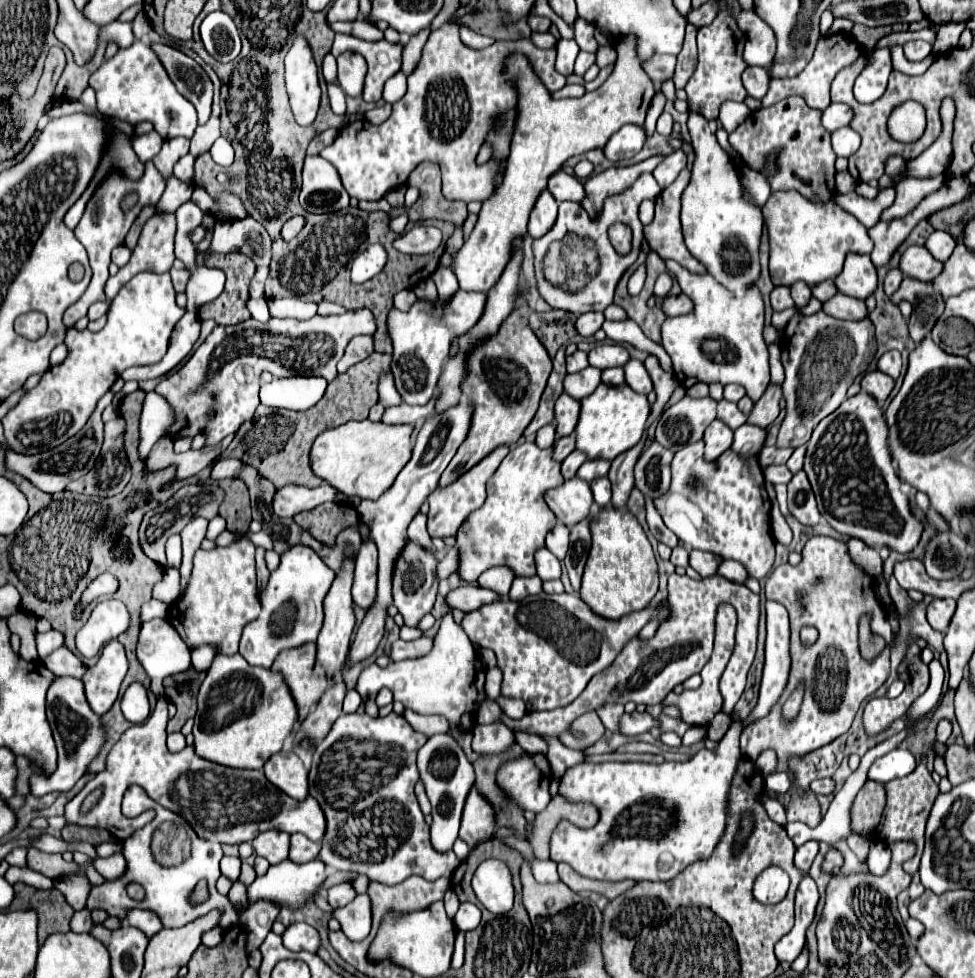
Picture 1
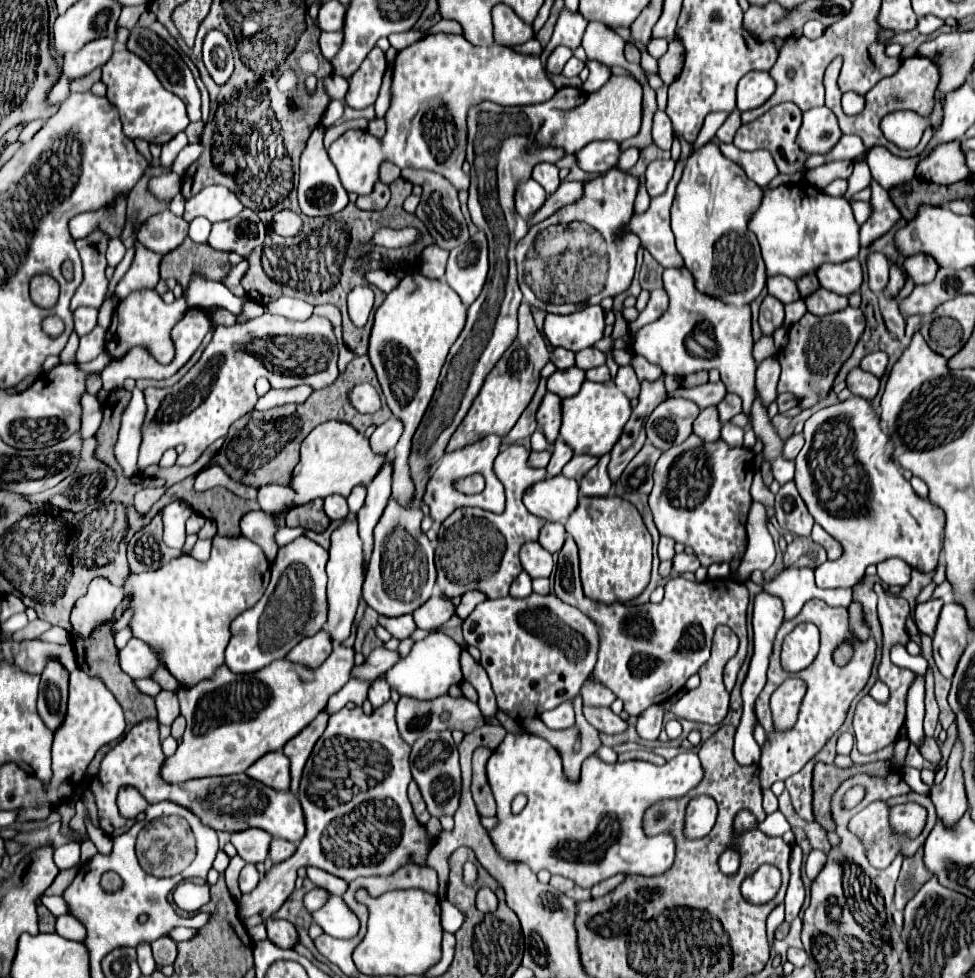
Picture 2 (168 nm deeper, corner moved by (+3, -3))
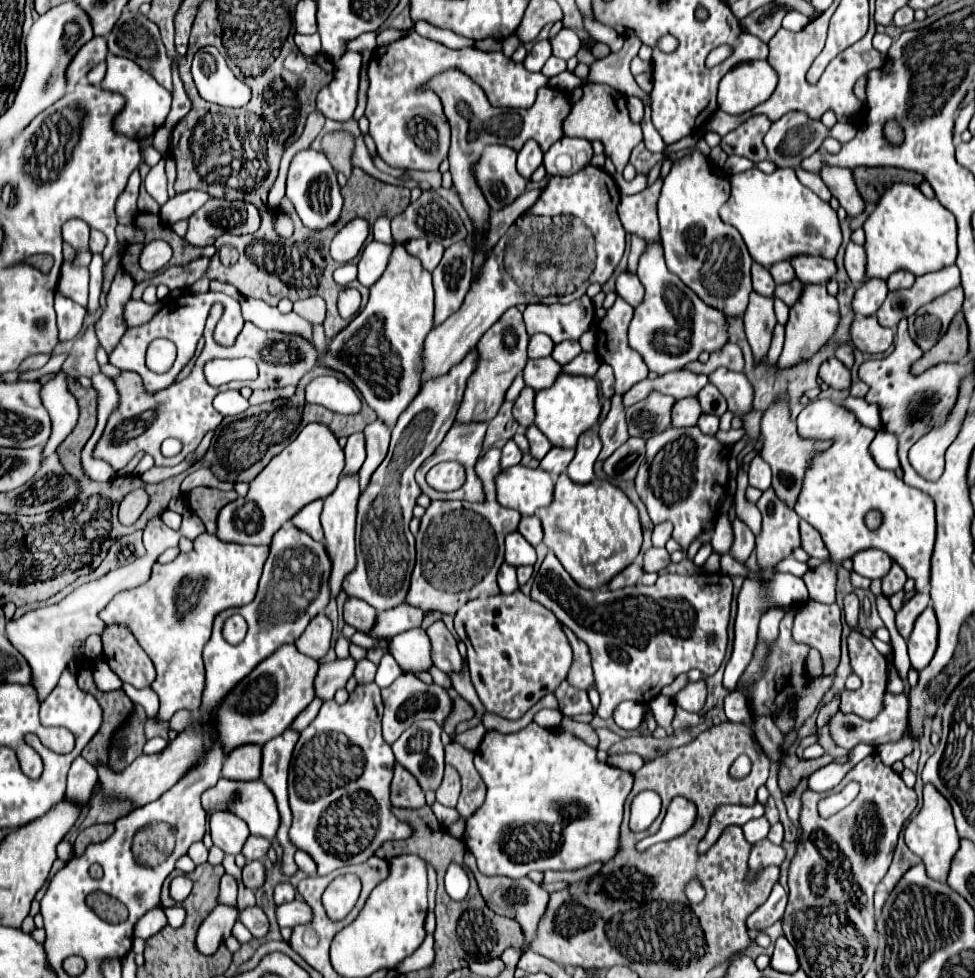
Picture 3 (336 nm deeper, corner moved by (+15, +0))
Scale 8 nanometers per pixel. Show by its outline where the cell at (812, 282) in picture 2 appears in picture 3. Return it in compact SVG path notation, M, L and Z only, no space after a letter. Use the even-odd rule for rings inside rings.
M780 261L776 265L772 265L768 271L772 271L772 279L780 285L780 283L788 283L792 281L796 275L794 275L794 269L788 261Z

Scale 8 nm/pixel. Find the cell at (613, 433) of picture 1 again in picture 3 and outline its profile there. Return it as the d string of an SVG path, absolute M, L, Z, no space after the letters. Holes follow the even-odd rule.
M560 373L560 377L556 377L552 387L536 391L534 409L536 409L534 425L548 437L548 441L556 447L574 449L580 433L594 427L598 423L598 417L600 417L602 403L600 403L600 393L598 393L596 379L594 377L584 377L584 375Z

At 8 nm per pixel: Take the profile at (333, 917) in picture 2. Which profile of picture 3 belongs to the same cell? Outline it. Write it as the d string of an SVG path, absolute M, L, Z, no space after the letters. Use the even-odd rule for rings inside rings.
M290 901L276 907L276 921L280 927L304 925L312 919L312 911L304 901Z

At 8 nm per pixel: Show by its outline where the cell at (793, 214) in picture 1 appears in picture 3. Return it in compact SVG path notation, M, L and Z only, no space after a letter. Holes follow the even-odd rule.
M720 169L720 177L730 183L730 199L722 205L720 217L740 231L750 257L756 263L770 267L778 261L788 261L794 255L836 257L842 243L838 215L826 201L810 193L810 189L796 179L794 169L776 169L770 175L758 169L728 175Z

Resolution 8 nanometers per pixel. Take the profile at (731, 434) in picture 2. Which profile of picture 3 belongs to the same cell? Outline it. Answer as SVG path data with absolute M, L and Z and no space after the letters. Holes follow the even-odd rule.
M702 413L700 415L700 421L696 423L698 429L706 435L714 435L718 431L718 417L716 415L708 415L708 413Z

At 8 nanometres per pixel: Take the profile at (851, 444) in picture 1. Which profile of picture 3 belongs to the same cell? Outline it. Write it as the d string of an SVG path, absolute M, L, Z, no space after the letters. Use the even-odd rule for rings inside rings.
M828 399L810 401L798 415L800 437L832 439L834 445L816 455L802 485L802 493L794 511L800 519L816 527L830 551L828 563L810 569L804 575L810 599L820 603L834 603L836 599L836 567L842 559L850 559L860 549L882 549L894 559L910 579L916 583L916 591L922 593L930 585L930 559L936 541L934 501L930 495L906 485L894 475L894 471L880 469L868 447L876 435L874 429L864 427L854 413ZM870 509L882 511L882 525L876 531L866 529L864 515Z

